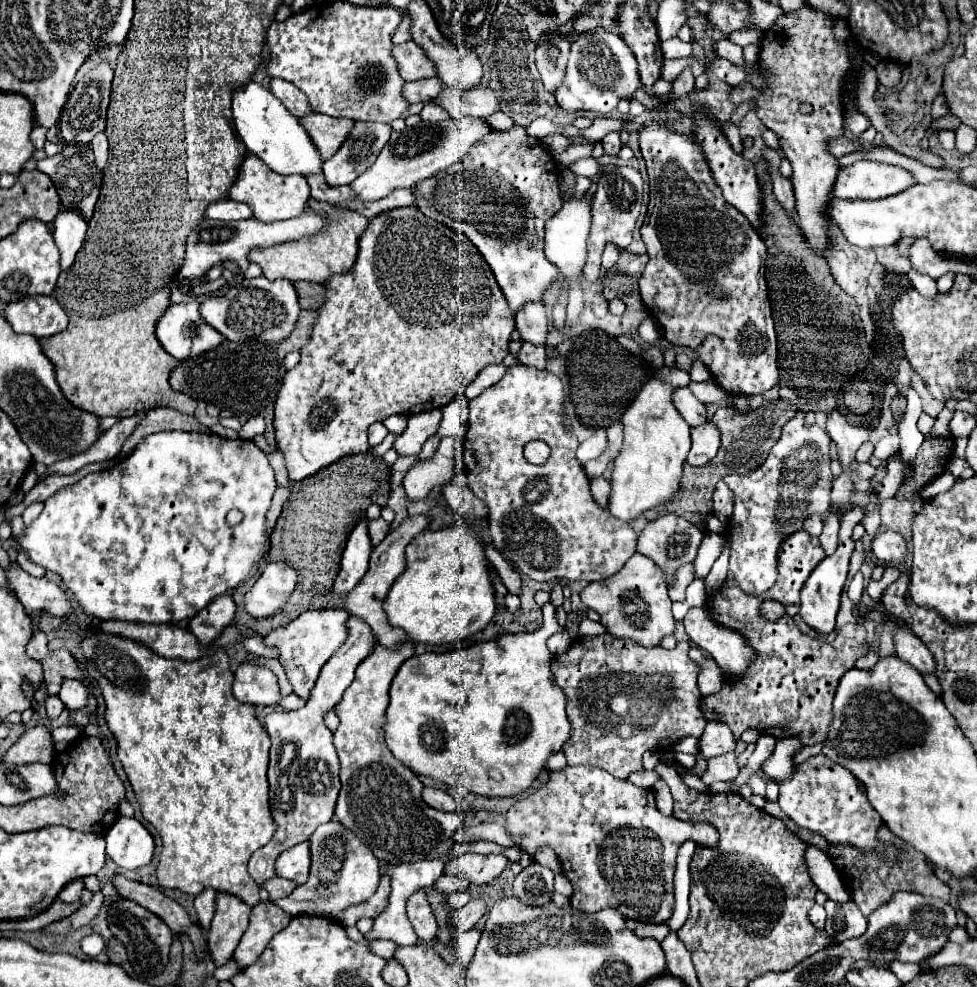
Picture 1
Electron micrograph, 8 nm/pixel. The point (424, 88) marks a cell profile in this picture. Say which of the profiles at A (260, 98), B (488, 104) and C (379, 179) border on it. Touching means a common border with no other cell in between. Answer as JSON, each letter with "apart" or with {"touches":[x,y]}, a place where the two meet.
{"A":"apart","B":{"touches":[438,95]},"C":"apart"}

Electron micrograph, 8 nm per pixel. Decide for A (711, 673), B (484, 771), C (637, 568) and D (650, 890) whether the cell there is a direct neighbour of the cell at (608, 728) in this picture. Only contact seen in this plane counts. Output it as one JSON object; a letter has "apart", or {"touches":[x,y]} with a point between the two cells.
{"A":{"touches":[699,672]},"B":{"touches":[565,702]},"C":{"touches":[632,640]},"D":{"touches":[601,769]}}

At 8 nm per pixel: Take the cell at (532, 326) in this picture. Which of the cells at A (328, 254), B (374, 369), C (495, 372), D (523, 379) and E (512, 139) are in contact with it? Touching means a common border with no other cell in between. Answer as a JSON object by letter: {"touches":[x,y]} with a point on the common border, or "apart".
{"A":"apart","B":{"touches":[514,321]},"C":"apart","D":"apart","E":{"touches":[528,303]}}

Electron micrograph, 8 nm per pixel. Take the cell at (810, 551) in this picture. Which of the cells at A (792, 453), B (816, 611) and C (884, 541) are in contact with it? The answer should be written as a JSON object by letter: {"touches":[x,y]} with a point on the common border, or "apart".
{"A":{"touches":[783,543]},"B":{"touches":[815,567]},"C":"apart"}

